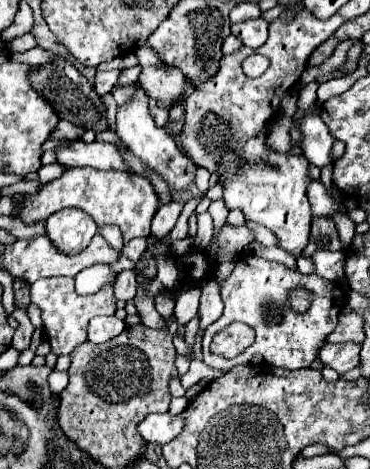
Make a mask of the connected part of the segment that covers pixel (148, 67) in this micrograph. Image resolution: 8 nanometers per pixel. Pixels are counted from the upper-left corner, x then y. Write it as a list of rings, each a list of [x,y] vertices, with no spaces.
[[[148,46],[138,48],[136,58],[142,68],[138,82],[150,98],[162,102],[166,110],[184,100],[186,88],[180,70],[158,64],[158,56]]]

